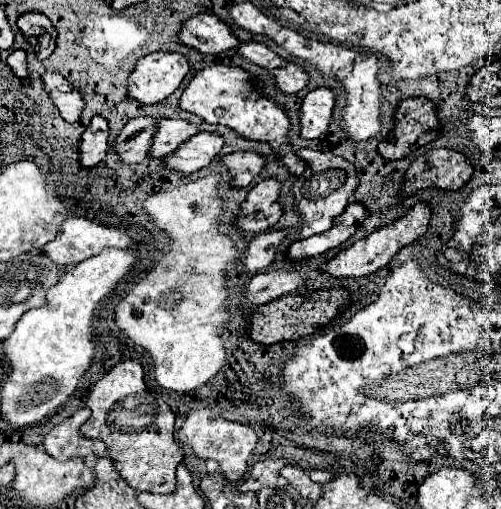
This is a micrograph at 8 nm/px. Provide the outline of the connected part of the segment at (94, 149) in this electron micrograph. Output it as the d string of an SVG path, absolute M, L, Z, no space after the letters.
M102 115L92 117L90 125L86 127L80 143L82 153L82 165L94 167L106 157L106 151L110 147L110 125Z

